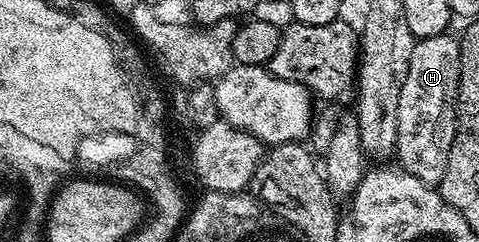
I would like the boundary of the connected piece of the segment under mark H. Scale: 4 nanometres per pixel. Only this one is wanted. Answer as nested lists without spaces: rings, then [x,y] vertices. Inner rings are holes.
[[[445,33],[415,41],[412,60],[408,60],[408,76],[404,76],[404,88],[400,88],[396,162],[401,169],[433,187],[441,183],[444,168],[448,168],[448,152],[456,129],[460,48],[459,39],[450,37]]]

